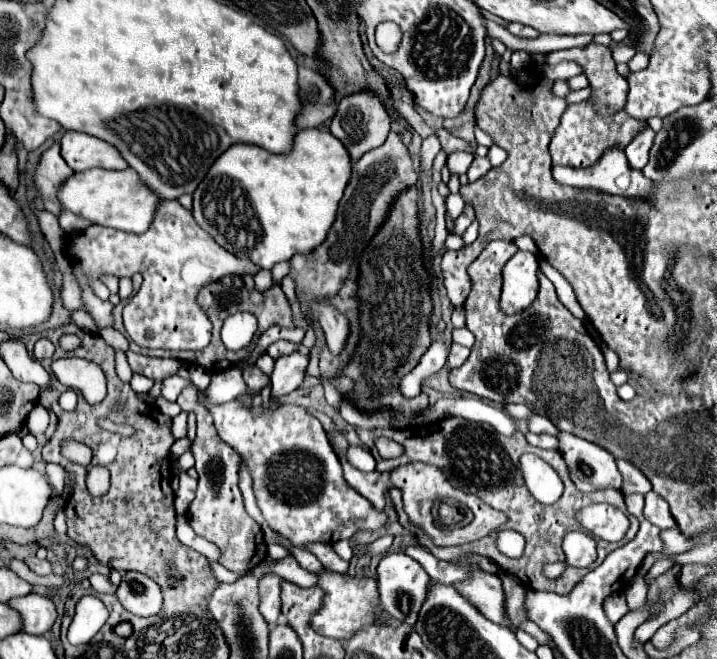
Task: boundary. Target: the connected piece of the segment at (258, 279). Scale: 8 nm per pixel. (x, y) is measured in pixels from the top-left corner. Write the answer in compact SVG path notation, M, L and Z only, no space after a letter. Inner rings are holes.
M259 270L257 274L255 274L255 288L257 290L267 290L267 288L271 288L271 284L273 284L273 280L271 280L271 272L269 270Z

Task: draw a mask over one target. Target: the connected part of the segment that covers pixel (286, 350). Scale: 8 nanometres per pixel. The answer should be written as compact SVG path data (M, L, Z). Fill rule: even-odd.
M277 340L277 342L273 342L273 344L267 348L267 354L269 354L271 358L279 358L279 356L291 354L291 352L295 352L295 350L297 350L297 344L287 342L287 340Z

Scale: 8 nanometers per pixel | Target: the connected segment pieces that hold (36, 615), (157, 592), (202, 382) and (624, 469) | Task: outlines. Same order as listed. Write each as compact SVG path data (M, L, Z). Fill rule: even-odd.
M27 594L27 596L21 596L21 598L13 598L7 604L15 612L19 612L21 630L27 632L27 634L37 634L37 636L45 634L57 618L55 604L47 596Z
M125 572L117 596L121 604L137 616L155 616L163 608L161 586L141 572Z
M189 366L189 372L191 372L191 382L199 388L199 390L205 390L211 382L211 374L205 372L205 368L197 368L197 366Z
M619 458L617 460L617 466L619 466L619 472L623 474L623 494L631 494L631 492L641 492L641 494L647 494L651 492L651 482L645 478L645 474L629 460L625 458Z

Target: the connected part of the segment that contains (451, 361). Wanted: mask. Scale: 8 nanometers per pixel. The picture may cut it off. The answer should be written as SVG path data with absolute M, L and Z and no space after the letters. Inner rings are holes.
M451 344L451 352L449 352L449 358L447 358L447 370L451 370L453 366L461 366L469 356L469 348L461 346L461 344Z

